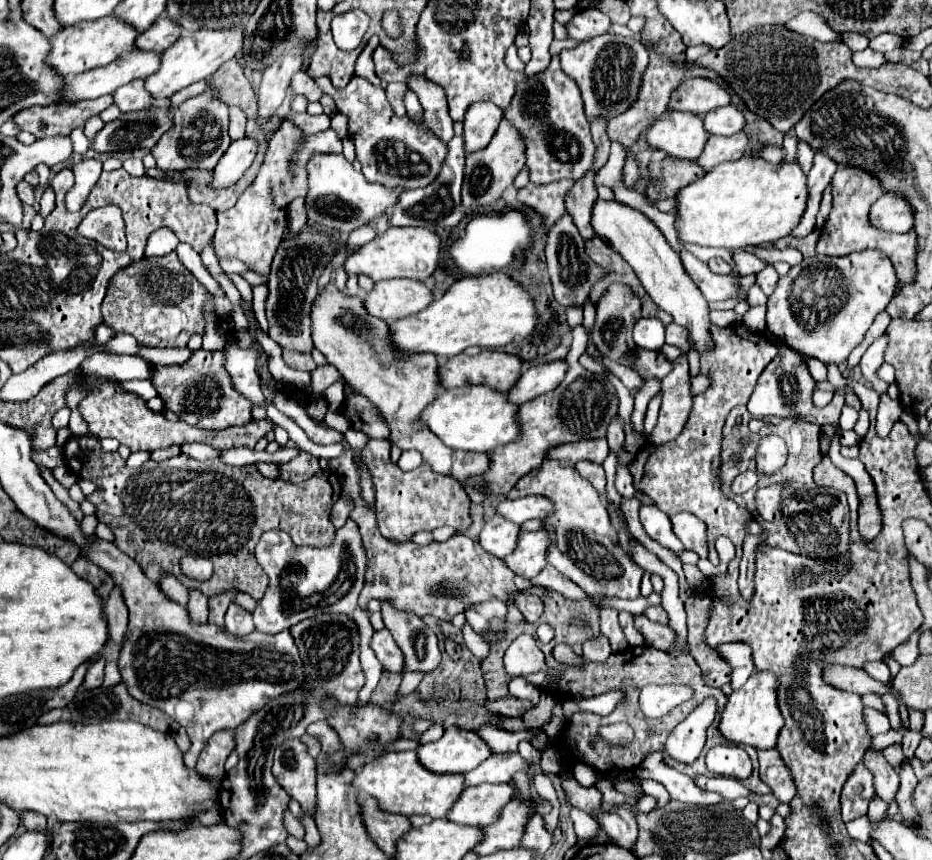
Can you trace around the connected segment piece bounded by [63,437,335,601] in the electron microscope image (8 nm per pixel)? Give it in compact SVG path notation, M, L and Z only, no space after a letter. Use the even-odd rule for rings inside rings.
M69 437L63 445L63 455L67 467L81 479L89 479L97 485L97 491L89 497L97 507L97 519L105 523L113 535L115 545L127 553L131 559L135 559L143 573L159 583L161 571L167 569L177 579L181 579L185 585L197 583L197 587L209 597L225 591L235 583L241 591L251 593L257 601L263 597L269 585L269 577L261 569L261 565L255 561L253 549L261 537L261 533L269 529L281 529L287 531L295 545L309 545L309 547L329 547L335 539L335 529L329 521L331 507L333 507L333 485L329 481L331 471L323 469L315 473L311 479L303 483L291 483L283 479L267 479L263 477L255 465L245 467L229 467L223 465L219 459L209 461L195 461L193 457L181 453L177 457L165 459L165 461L145 461L137 469L129 469L125 461L121 461L121 455L113 453L113 471L109 471L105 463L105 453L101 449L101 439L97 437ZM185 555L201 555L207 557L215 567L215 577L209 581L191 581L181 571L181 557Z

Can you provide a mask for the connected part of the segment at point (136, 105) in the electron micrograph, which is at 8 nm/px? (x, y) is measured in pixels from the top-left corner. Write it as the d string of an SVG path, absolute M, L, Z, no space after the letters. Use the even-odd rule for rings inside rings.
M141 79L131 81L113 93L113 103L121 109L121 113L137 113L153 107L151 93L145 91L145 83Z

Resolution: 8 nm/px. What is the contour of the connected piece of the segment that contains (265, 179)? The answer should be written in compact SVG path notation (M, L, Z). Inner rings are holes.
M283 119L281 127L269 141L265 163L253 181L253 185L239 197L235 207L217 213L217 231L213 235L213 247L218 259L235 257L247 263L257 273L269 273L273 255L279 247L281 235L287 229L285 207L291 199L307 194L305 161L313 153L341 153L341 139L333 129L319 133L305 133L293 121ZM289 161L293 161L293 173L289 173Z

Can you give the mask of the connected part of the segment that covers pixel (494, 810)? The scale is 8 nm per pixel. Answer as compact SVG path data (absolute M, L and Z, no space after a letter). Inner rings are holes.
M511 783L467 787L465 793L461 793L457 805L453 805L449 821L457 821L461 825L487 827L499 819L503 807L513 801L515 795L517 791Z

